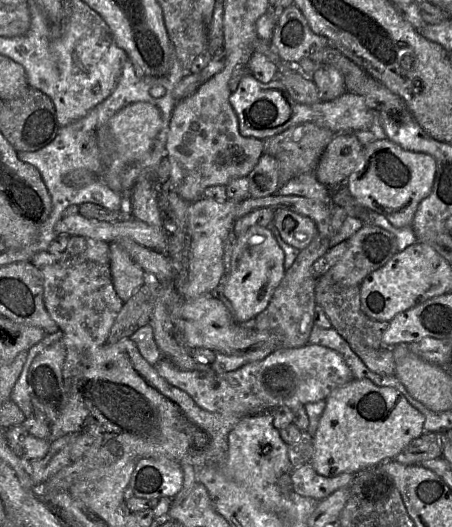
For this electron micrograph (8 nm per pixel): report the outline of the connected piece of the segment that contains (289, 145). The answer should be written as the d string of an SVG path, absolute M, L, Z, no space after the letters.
M304 122L263 140L263 154L274 157L278 165L278 188L299 175L314 172L333 135L334 133L325 127L312 122Z

